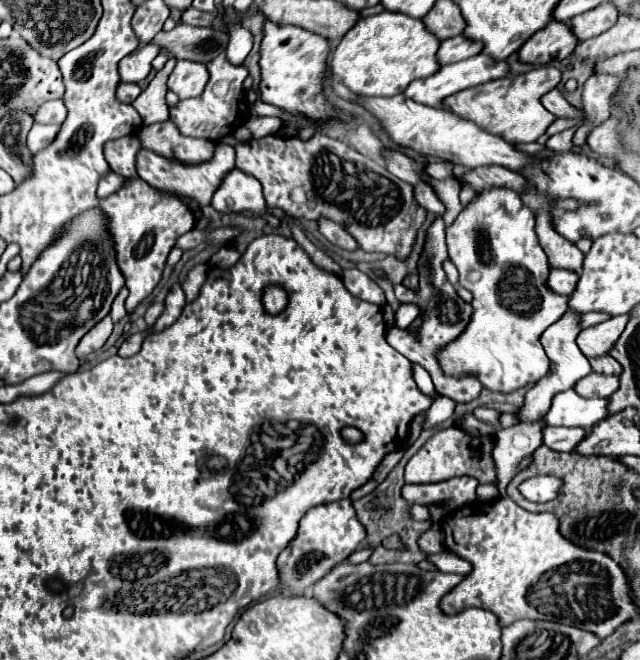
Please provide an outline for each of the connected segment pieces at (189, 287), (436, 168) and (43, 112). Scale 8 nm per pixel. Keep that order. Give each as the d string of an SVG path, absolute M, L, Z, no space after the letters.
M199 264L199 266L191 268L187 278L183 280L183 292L187 296L185 298L187 302L193 302L199 296L199 290L201 290L205 278L207 278L207 264Z
M433 162L427 166L427 174L435 180L443 180L453 176L453 164L451 162Z
M49 100L35 114L35 122L41 124L61 124L65 118L67 118L67 108L63 100Z

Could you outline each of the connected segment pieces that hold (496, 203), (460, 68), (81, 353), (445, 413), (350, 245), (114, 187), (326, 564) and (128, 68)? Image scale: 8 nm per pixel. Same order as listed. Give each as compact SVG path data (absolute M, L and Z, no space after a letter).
M489 188L487 192L477 194L447 230L447 250L459 270L459 284L473 294L473 316L469 328L439 352L441 366L447 374L475 374L489 390L513 392L527 384L535 384L549 372L549 358L545 356L539 336L567 312L569 296L557 296L549 290L549 262L533 228L535 214L523 204L517 192L509 188Z
M479 54L479 56L473 56L473 58L467 58L467 60L461 60L461 62L455 62L455 64L447 64L447 66L441 66L441 70L429 78L421 78L421 80L415 80L413 84L409 84L409 88L405 90L405 96L415 100L415 102L421 102L421 104L427 104L427 106L433 106L433 108L445 108L443 106L443 100L455 92L461 92L465 88L471 88L471 86L479 86L479 84L485 84L485 82L491 82L491 80L497 80L497 78L505 78L509 74L509 64L505 60L493 60L491 56L487 54Z
M105 316L99 324L95 324L95 328L91 328L83 338L81 342L77 344L77 356L79 358L85 358L87 354L99 350L107 338L111 336L111 330L113 330L113 322L111 322L111 316Z
M437 396L431 404L429 410L425 410L425 428L433 426L433 424L439 424L439 422L445 422L455 410L455 402L445 398L445 396Z
M319 220L319 232L335 246L341 246L345 250L357 250L359 244L353 240L353 236L349 236L349 232L345 232L345 228L341 228L341 224L333 222L333 220Z
M115 172L107 174L107 176L99 182L99 188L97 188L97 198L107 198L109 194L117 192L117 190L121 188L121 184L123 184L123 182L125 182L125 178L121 178L119 174L115 174Z
M349 498L341 502L329 502L311 508L299 522L297 536L287 544L287 548L277 558L277 568L281 576L281 592L301 596L305 588L319 582L331 568L345 562L351 552L355 552L365 538L365 528L355 516L353 502Z
M151 42L151 44L139 46L135 52L131 52L129 56L125 56L119 62L121 82L141 82L143 78L147 78L147 74L151 72L151 62L159 54L159 50L161 48Z

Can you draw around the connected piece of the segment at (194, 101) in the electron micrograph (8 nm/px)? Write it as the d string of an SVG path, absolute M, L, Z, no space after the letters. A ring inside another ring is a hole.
M225 54L211 60L207 64L207 70L211 78L205 86L205 92L197 98L179 100L173 108L169 108L169 120L179 128L183 136L219 142L221 138L229 136L233 130L243 126L249 118L249 106L247 106L245 90L243 90L243 82L249 76L249 72L245 66L233 66Z

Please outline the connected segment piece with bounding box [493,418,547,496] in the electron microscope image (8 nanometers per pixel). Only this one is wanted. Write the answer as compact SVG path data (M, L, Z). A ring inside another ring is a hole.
M535 420L535 422L521 422L513 428L501 428L495 438L495 450L493 458L497 464L497 478L499 478L499 492L501 496L507 496L505 488L515 476L517 464L527 456L533 454L541 444L541 432L545 430L545 420Z

